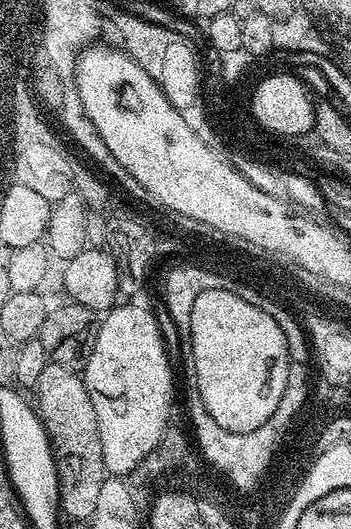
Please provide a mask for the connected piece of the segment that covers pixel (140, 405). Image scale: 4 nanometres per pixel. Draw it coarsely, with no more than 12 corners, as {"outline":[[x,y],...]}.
{"outline":[[142,305],[101,318],[84,380],[107,474],[168,430],[174,373]]}

